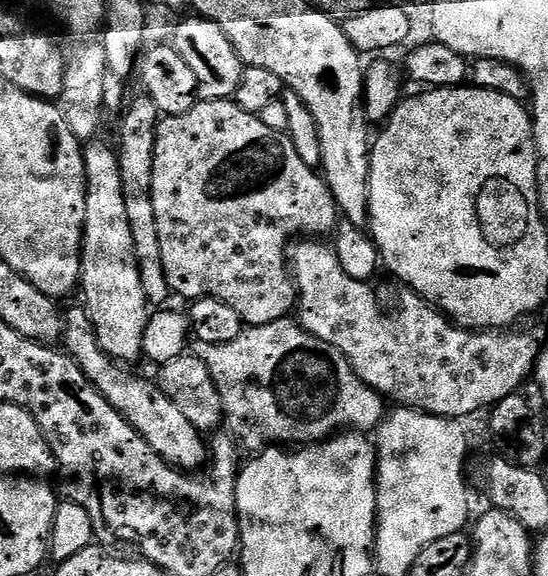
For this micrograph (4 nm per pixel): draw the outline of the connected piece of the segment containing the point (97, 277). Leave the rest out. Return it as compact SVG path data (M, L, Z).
M98 140L95 144L87 143L84 148L84 155L86 158L86 213L84 214L84 230L82 231L82 279L80 281L80 296L84 301L84 307L88 318L94 327L96 338L100 342L102 351L106 352L113 360L119 362L130 362L126 360L139 360L143 359L142 347L144 346L144 330L146 324L150 320L152 312L144 298L144 286L140 286L140 270L136 262L136 254L134 253L134 239L132 238L132 226L128 226L128 206L124 198L124 186L120 182L120 162L118 161L117 151L113 147L110 148L104 141Z

